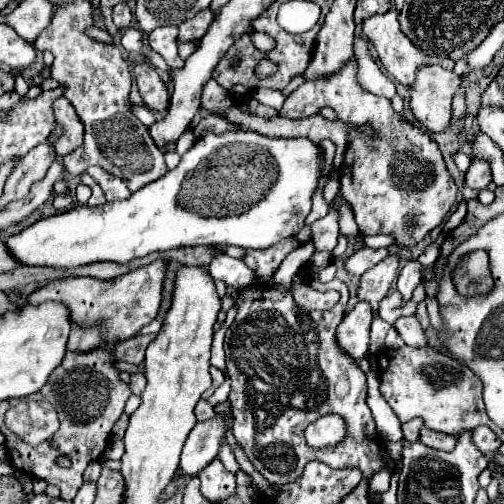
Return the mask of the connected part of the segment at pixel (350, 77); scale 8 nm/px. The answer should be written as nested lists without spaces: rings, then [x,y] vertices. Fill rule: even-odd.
[[[353,56],[341,70],[329,76],[305,80],[285,98],[279,116],[297,120],[317,114],[321,106],[331,106],[337,112],[337,118],[351,126],[349,146],[341,166],[341,196],[353,208],[359,234],[393,234],[397,244],[411,248],[449,214],[455,204],[457,186],[445,168],[439,146],[429,138],[429,134],[425,134],[415,122],[397,114],[389,98],[379,98],[367,92],[357,82],[357,70],[357,58]],[[363,124],[371,126],[375,134],[361,134],[357,128]]]

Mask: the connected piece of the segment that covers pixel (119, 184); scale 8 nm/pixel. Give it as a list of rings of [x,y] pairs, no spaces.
[[[91,166],[91,168],[87,170],[87,174],[89,174],[89,176],[93,176],[93,178],[97,180],[97,184],[103,188],[105,198],[107,198],[109,202],[115,202],[115,200],[125,200],[125,198],[129,198],[129,196],[131,196],[129,188],[125,186],[125,182],[123,182],[121,178],[111,176],[109,172],[105,172],[105,170],[97,168],[97,166]]]

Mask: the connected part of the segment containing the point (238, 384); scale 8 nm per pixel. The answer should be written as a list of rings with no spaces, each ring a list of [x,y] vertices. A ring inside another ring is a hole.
[[[337,278],[327,284],[319,280],[311,280],[309,284],[317,290],[339,290],[341,300],[327,312],[305,312],[295,306],[291,294],[279,294],[271,284],[255,284],[245,290],[245,298],[239,302],[237,318],[225,334],[227,372],[231,378],[229,402],[233,410],[233,436],[243,446],[247,458],[253,458],[253,466],[269,482],[289,484],[297,480],[305,464],[311,460],[319,460],[331,468],[359,466],[363,476],[371,478],[381,468],[379,456],[383,452],[383,446],[379,444],[381,440],[377,438],[375,420],[367,406],[367,380],[359,366],[349,366],[349,358],[345,358],[345,354],[341,354],[341,350],[337,350],[337,344],[333,342],[335,328],[345,314],[349,290],[345,282]],[[325,414],[343,416],[349,434],[337,446],[329,446],[325,450],[309,448],[303,432],[311,422],[319,420]]]

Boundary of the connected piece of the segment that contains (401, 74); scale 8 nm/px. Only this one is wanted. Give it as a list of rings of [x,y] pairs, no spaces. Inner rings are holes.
[[[389,10],[385,14],[377,14],[377,16],[371,16],[367,20],[363,20],[363,36],[373,44],[373,48],[377,50],[377,56],[381,60],[381,64],[385,66],[385,70],[403,86],[411,88],[415,84],[415,76],[417,76],[417,68],[419,66],[429,66],[429,64],[439,64],[447,70],[451,70],[455,66],[453,60],[449,58],[431,58],[431,56],[425,56],[421,54],[421,50],[417,50],[409,38],[401,32],[399,28],[399,22],[397,22],[397,12],[395,10]]]

